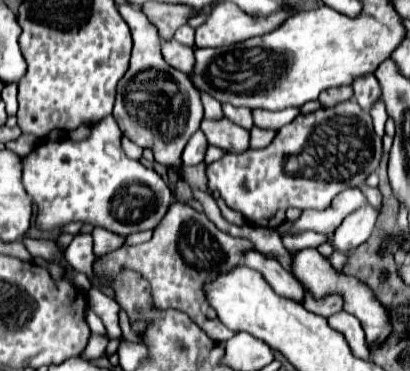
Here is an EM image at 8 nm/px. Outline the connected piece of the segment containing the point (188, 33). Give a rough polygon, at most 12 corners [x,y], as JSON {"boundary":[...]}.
{"boundary":[[190,26],[176,30],[174,40],[194,46],[194,30]]}

